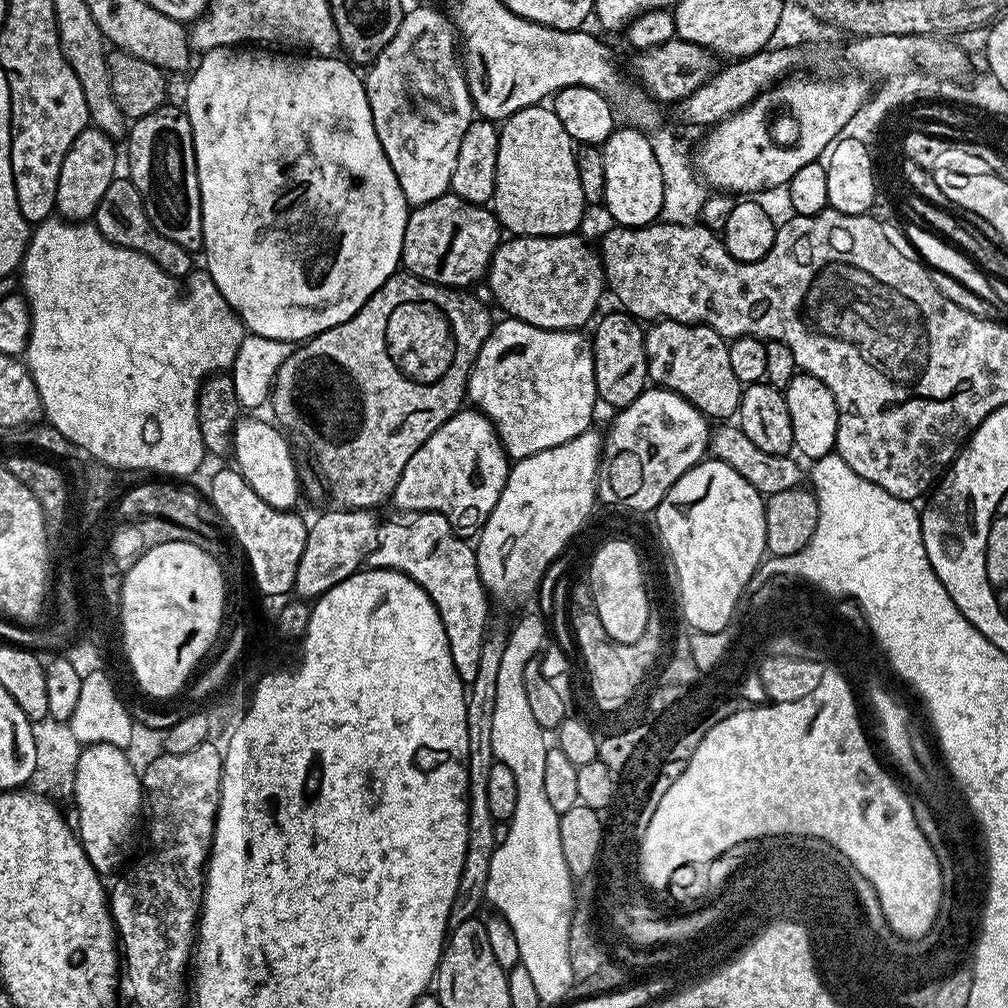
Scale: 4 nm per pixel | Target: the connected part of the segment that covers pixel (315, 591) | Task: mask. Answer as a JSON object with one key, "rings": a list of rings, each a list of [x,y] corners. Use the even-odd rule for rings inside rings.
{"rings":[[[336,510],[324,512],[308,524],[306,546],[298,558],[294,592],[305,601],[315,601],[326,590],[338,586],[346,578],[365,567],[368,556],[380,541],[381,525],[376,524],[377,513],[372,510]]]}

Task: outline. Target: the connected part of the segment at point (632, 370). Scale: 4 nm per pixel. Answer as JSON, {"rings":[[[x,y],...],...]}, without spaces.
{"rings":[[[615,310],[604,317],[599,317],[594,334],[591,333],[592,353],[594,354],[594,374],[597,399],[604,405],[608,404],[612,410],[619,410],[630,405],[648,386],[648,359],[645,354],[645,329],[643,325],[622,310]]]}

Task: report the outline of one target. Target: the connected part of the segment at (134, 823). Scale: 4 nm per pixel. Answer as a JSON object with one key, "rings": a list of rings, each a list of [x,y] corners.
{"rings":[[[109,744],[87,745],[80,753],[70,785],[70,793],[76,799],[74,824],[80,842],[90,862],[101,874],[114,871],[127,858],[132,839],[136,836],[136,827],[142,824],[145,797],[141,773],[128,761],[128,754],[125,749]]]}

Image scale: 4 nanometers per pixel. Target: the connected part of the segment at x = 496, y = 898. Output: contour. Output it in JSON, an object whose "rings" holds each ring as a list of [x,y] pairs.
{"rings":[[[522,720],[522,738],[520,738],[520,746],[508,746],[508,754],[499,756],[497,761],[506,766],[514,774],[517,782],[517,805],[514,806],[514,814],[510,821],[510,835],[507,836],[506,842],[502,842],[496,846],[494,850],[494,858],[490,858],[490,874],[486,878],[486,890],[484,891],[484,900],[492,903],[495,911],[510,926],[510,930],[514,930],[514,938],[518,938],[518,954],[520,955],[519,967],[524,968],[524,972],[528,975],[528,980],[532,983],[532,988],[536,991],[536,996],[544,1004],[556,1004],[559,1000],[564,1000],[568,996],[568,991],[572,988],[572,952],[573,945],[569,941],[569,931],[572,925],[574,915],[574,877],[572,871],[566,866],[566,858],[562,858],[562,837],[558,835],[558,826],[560,825],[560,813],[553,810],[549,800],[546,798],[546,789],[544,786],[544,774],[546,767],[546,754],[548,753],[549,741],[544,741],[546,736],[539,722],[533,720]]]}

